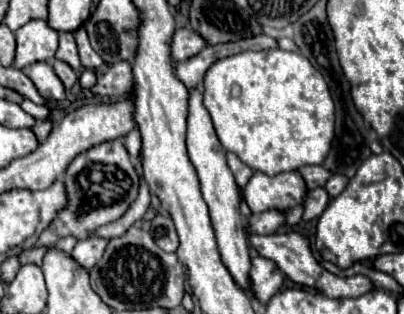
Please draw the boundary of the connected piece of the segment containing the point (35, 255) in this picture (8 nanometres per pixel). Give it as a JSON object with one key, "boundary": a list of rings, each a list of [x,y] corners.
{"boundary":[[[40,246],[40,248],[34,248],[34,250],[26,250],[22,256],[20,256],[20,260],[22,260],[22,264],[26,264],[26,262],[34,262],[34,264],[42,264],[42,260],[44,260],[44,254],[48,252],[48,248],[44,248],[44,246]]]}

